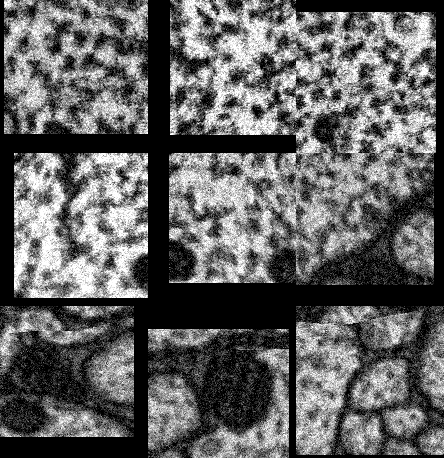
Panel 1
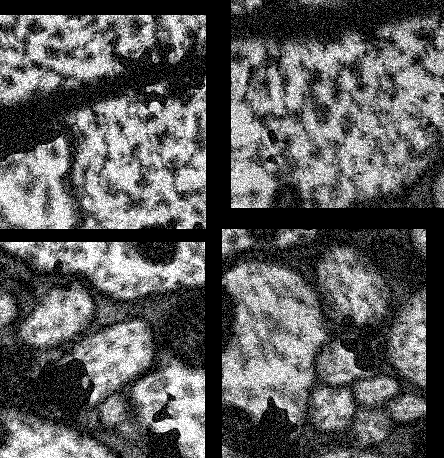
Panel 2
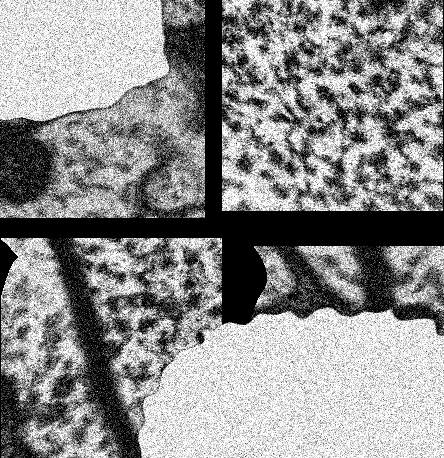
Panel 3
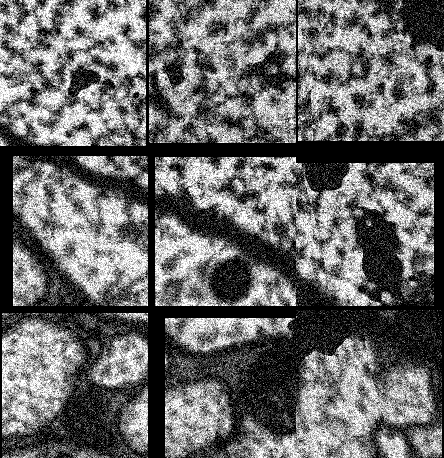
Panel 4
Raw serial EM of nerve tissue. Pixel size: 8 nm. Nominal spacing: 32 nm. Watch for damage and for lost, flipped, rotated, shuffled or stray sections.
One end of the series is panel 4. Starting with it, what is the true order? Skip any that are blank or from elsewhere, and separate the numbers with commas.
4, 3, 2, 1

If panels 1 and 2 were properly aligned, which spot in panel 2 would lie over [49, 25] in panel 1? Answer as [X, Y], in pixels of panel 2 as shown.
[56, 77]

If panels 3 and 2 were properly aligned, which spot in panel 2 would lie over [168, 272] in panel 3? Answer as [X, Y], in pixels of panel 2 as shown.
[136, 36]

